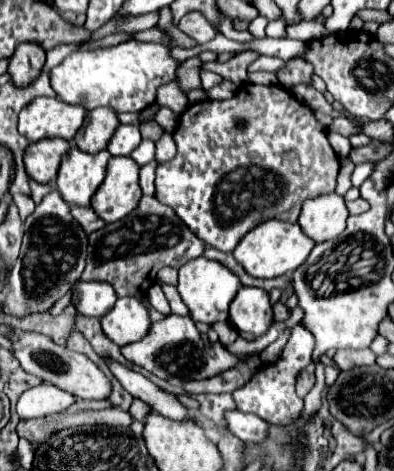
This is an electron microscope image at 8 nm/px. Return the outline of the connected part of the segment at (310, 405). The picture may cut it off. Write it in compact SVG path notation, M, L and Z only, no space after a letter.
M315 362L315 376L317 376L317 382L313 386L313 390L305 396L305 408L303 408L303 414L305 416L311 416L317 408L319 408L319 394L325 386L325 372L323 372L323 362Z

